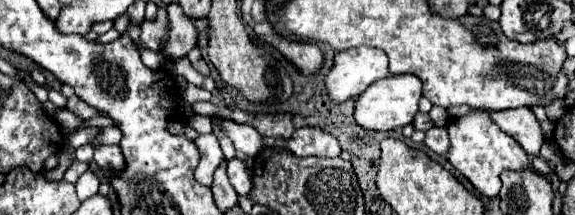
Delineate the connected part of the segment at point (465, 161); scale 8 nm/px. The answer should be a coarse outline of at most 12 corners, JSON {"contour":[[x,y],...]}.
{"contour":[[484,110],[448,122],[448,162],[484,196],[528,154]]}

